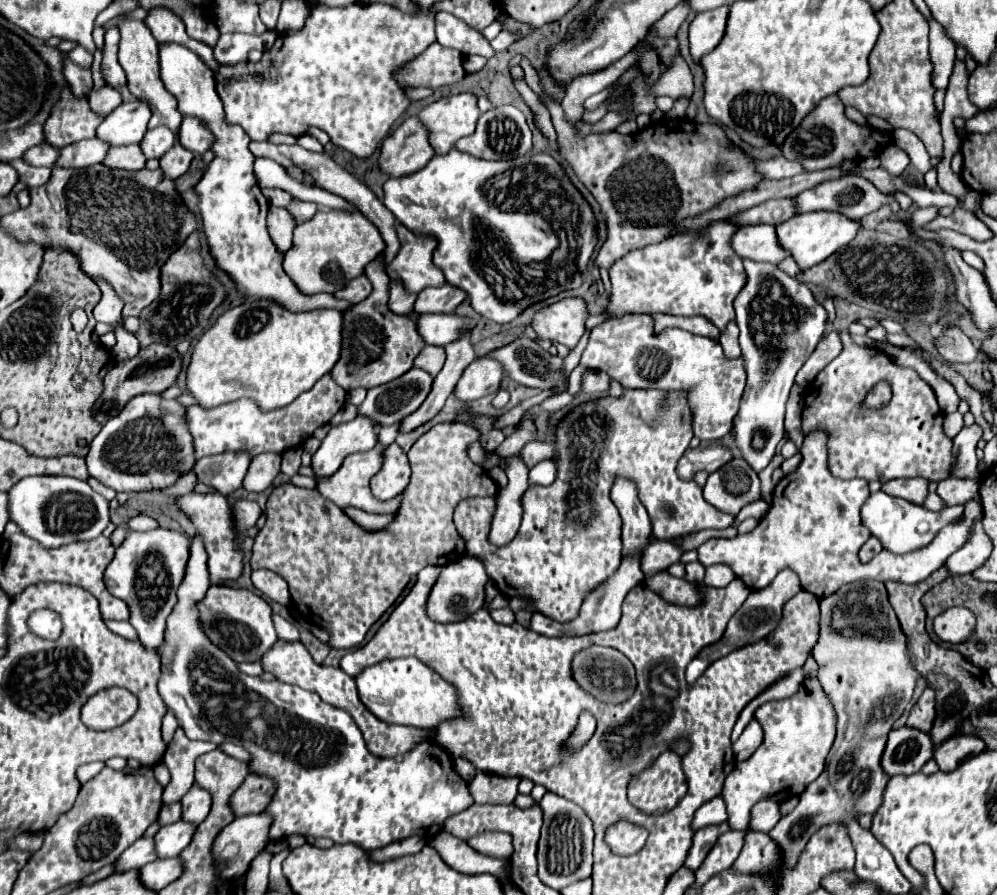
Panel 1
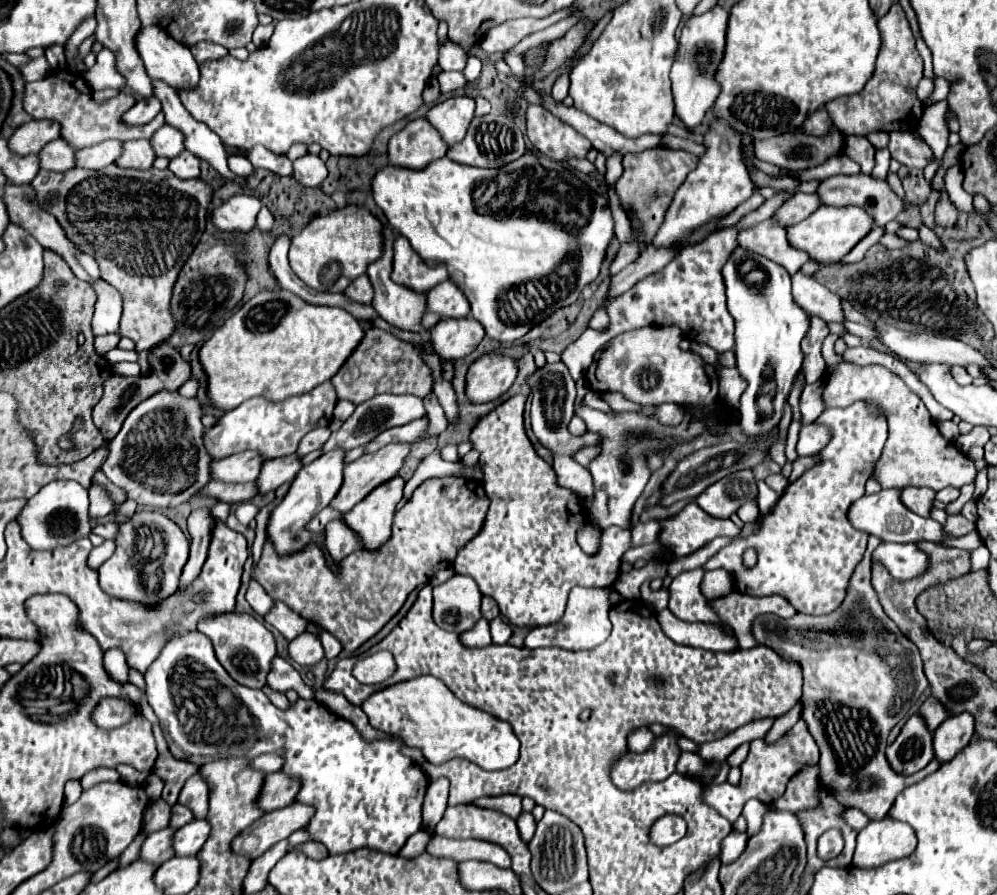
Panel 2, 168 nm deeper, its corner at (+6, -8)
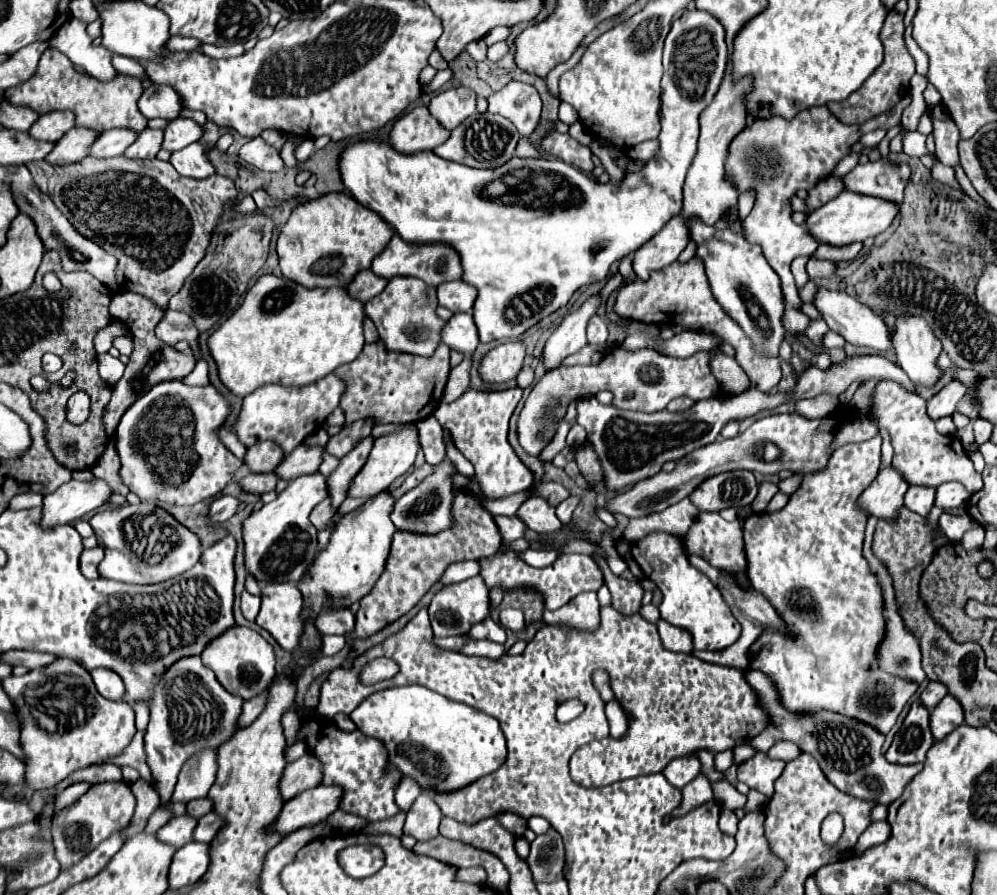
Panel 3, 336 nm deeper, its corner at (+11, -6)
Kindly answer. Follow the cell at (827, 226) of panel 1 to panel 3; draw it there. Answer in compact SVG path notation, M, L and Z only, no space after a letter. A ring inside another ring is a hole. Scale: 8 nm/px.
M843 190L837 198L827 202L825 206L813 210L807 220L805 228L809 234L815 234L817 240L833 246L845 246L851 242L863 242L865 238L873 238L881 232L885 232L893 218L899 214L901 206L897 202L889 202L877 196L867 196L867 194L855 194L851 190Z

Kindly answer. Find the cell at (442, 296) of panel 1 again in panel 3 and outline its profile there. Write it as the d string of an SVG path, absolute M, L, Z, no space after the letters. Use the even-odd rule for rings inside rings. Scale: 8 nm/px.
M463 280L445 282L445 284L437 286L439 306L445 306L453 312L471 312L475 296L477 296L477 288L469 286Z

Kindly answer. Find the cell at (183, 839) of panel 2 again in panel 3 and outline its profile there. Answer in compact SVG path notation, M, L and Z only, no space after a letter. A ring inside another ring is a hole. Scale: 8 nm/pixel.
M209 812L207 816L199 818L197 830L195 830L195 840L197 842L211 842L223 826L225 826L223 818L219 814L215 814L215 812Z

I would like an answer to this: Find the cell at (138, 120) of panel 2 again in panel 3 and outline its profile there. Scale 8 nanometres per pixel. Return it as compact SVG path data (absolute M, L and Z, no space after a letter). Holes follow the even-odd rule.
M149 84L139 100L141 114L149 118L179 118L183 110L181 96L171 86Z

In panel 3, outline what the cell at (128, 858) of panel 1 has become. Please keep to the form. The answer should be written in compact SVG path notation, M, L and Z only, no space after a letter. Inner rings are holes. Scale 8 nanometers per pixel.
M177 816L169 824L165 824L161 830L157 830L157 838L165 844L183 848L185 844L193 842L193 830L197 826L197 818L193 816Z

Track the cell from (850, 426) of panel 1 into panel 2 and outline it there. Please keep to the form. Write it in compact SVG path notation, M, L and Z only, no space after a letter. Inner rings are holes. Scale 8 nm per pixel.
M830 334L824 340L822 356L828 366L826 374L826 386L822 392L822 400L826 408L840 408L850 406L856 400L874 400L880 406L886 406L888 416L888 440L880 454L880 458L874 462L872 478L882 488L906 488L906 486L926 486L932 490L942 490L946 486L962 488L964 484L972 482L976 478L976 466L974 462L960 454L952 442L948 442L940 432L936 422L932 420L930 412L926 412L926 406L906 384L900 376L894 376L890 370L882 366L858 366L852 362L846 362L840 354L834 352L834 342L838 340L836 334Z

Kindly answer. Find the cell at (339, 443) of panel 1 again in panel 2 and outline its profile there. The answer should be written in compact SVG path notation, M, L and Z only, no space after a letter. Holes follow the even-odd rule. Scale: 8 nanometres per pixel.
M336 448L332 452L322 454L318 460L314 460L308 466L304 466L296 474L296 478L294 478L288 494L274 508L274 512L270 514L270 522L268 522L268 536L274 542L274 546L278 548L278 552L284 554L284 552L302 550L306 544L310 544L314 540L314 534L312 532L306 532L304 526L306 526L306 522L312 516L316 516L322 508L326 508L330 504L330 500L336 496L336 492L338 492L338 488L342 484L344 456L346 456L346 450Z

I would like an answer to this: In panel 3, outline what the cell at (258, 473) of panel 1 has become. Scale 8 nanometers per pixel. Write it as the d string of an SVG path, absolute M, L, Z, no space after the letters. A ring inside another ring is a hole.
M301 444L291 454L285 456L285 460L281 462L281 466L275 472L283 480L293 480L303 474L315 474L319 464L323 462L323 452L325 452L325 446Z

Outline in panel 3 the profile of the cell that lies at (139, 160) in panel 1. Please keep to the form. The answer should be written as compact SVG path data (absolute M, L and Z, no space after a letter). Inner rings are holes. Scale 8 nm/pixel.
M145 128L137 142L133 142L133 146L129 146L125 150L125 156L127 158L139 158L139 160L145 160L145 158L155 158L157 152L161 150L161 142L163 142L163 130L151 130L151 128Z

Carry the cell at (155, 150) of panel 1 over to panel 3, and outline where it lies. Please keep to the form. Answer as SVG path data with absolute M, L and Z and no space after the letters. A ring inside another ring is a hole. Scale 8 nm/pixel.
M177 118L167 124L165 128L165 140L163 148L169 152L175 152L179 148L185 148L193 142L197 142L203 136L203 126L199 126L191 118Z

